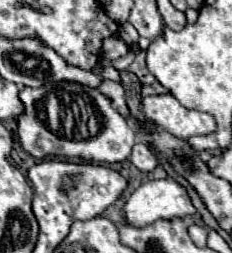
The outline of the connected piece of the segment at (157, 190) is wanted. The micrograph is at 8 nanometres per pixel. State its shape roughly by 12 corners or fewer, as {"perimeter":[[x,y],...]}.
{"perimeter":[[173,178],[141,184],[125,220],[147,226],[187,218],[195,206]]}

